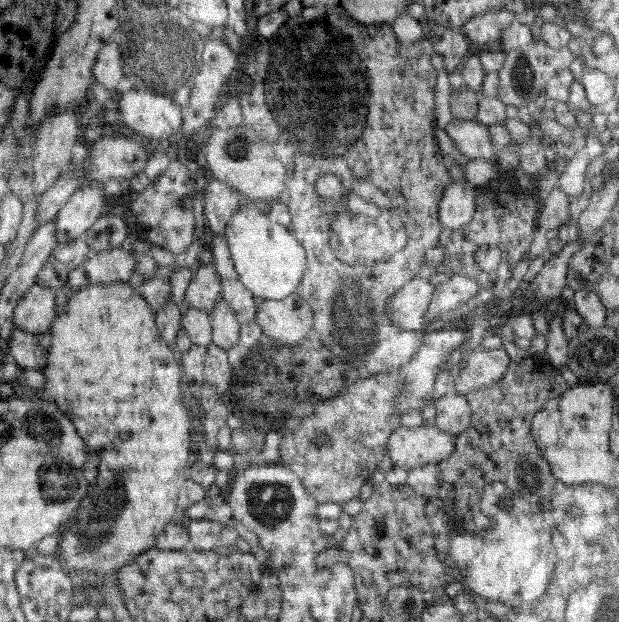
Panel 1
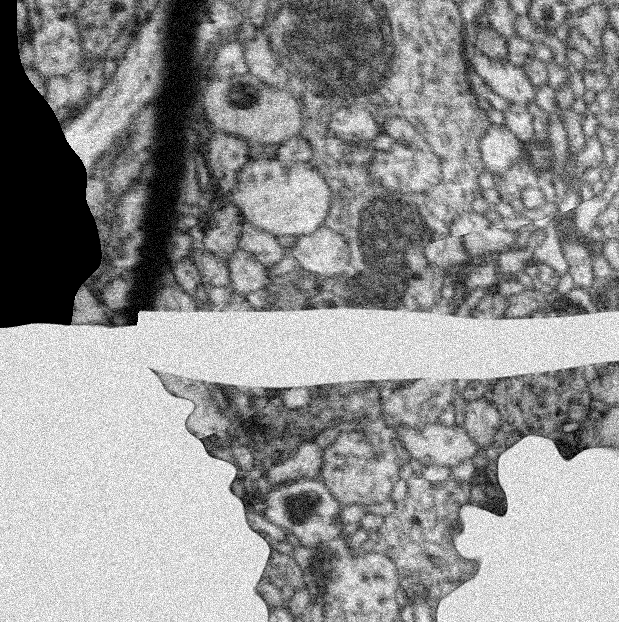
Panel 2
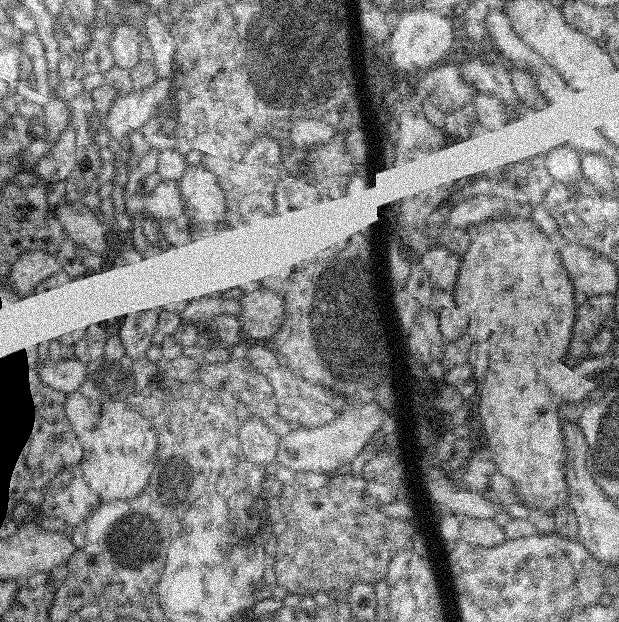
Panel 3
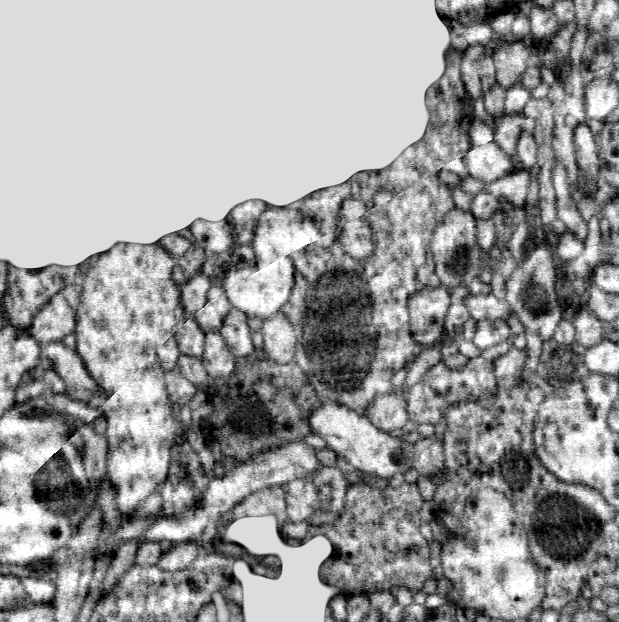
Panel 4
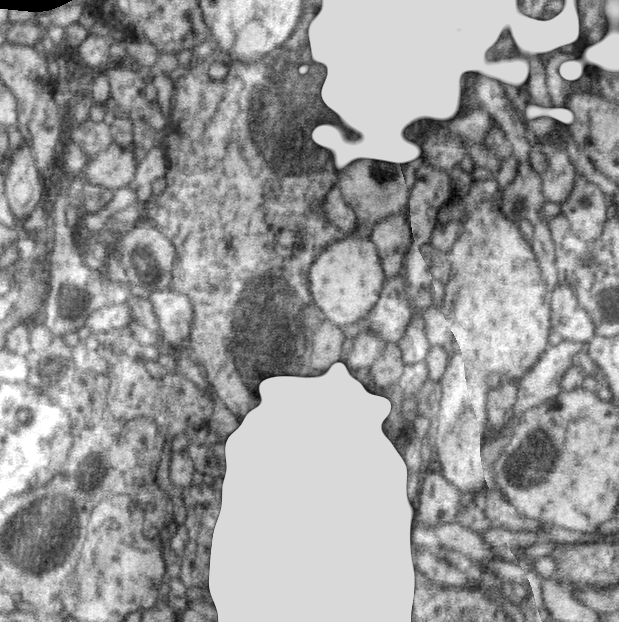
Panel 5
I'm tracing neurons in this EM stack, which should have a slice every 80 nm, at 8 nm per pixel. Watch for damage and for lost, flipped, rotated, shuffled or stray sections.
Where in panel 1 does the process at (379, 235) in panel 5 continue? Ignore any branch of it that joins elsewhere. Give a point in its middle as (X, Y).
(220, 203)

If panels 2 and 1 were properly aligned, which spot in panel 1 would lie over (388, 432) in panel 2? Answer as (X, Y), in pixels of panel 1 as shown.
(355, 428)

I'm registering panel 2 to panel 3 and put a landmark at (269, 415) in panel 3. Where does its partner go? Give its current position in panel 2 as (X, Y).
(466, 410)

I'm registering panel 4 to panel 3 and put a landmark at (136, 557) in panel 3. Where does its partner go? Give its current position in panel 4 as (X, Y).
(561, 543)

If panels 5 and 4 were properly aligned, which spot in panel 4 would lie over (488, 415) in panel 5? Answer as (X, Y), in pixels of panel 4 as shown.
(108, 444)

